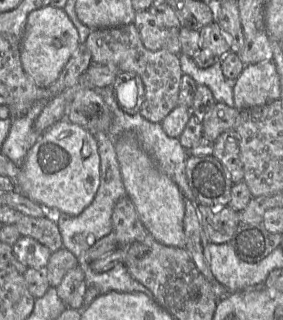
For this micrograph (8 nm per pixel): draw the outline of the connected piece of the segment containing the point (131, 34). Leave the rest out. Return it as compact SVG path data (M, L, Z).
M134 23L110 28L92 29L85 46L91 53L92 63L106 65L113 64L122 72L137 74L145 89L144 101L139 114L154 123L161 123L163 119L178 105L181 70L179 56L167 49L151 51L147 49L140 38Z

